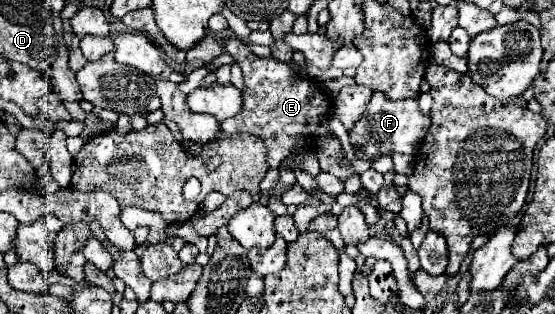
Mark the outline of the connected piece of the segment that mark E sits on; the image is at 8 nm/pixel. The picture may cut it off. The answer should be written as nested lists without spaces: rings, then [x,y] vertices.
[[[228,37],[224,41],[224,51],[234,57],[234,61],[242,67],[244,87],[242,87],[242,109],[236,117],[222,123],[226,133],[252,133],[264,141],[266,147],[266,163],[274,169],[290,155],[294,149],[294,139],[298,135],[306,137],[324,137],[330,135],[326,125],[332,109],[332,101],[320,85],[308,81],[300,73],[292,73],[284,63],[276,63],[272,57],[258,59],[248,51],[242,39]]]

